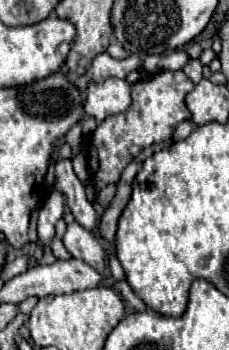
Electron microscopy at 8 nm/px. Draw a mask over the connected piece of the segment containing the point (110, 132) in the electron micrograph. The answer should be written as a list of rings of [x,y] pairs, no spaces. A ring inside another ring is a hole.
[[[183,70],[159,72],[149,80],[133,84],[131,108],[125,114],[117,114],[117,118],[105,118],[93,132],[89,148],[89,170],[97,190],[111,182],[119,182],[123,168],[133,160],[137,152],[155,142],[171,140],[177,124],[191,120],[191,112],[185,106],[185,96],[193,90],[193,86],[195,84],[183,74]]]

